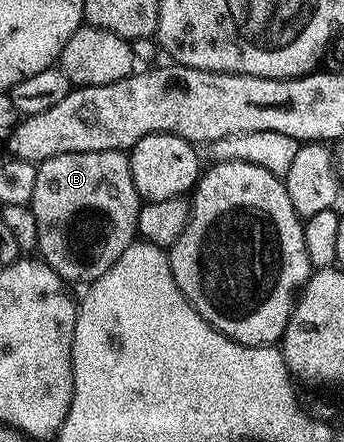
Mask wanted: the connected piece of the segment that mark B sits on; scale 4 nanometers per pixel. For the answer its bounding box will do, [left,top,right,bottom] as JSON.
[30,151,143,283]

